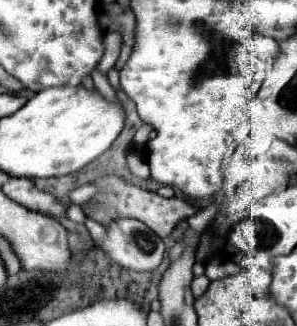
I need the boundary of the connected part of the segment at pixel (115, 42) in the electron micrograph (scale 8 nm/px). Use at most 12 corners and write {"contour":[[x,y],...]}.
{"contour":[[103,35],[103,53],[97,69],[107,73],[117,61],[121,37]]}

